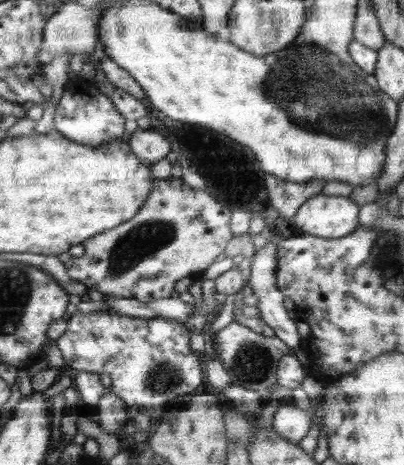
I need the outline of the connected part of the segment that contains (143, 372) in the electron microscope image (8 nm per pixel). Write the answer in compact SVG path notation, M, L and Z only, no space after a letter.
M76 311L67 316L66 331L55 340L60 349L65 364L76 371L108 374L112 380L112 393L124 400L127 407L128 419L132 420L137 414L146 413L153 419L153 426L166 410L166 404L178 396L194 394L201 390L205 376L203 358L198 356L190 346L189 324L166 320L164 318L136 318L119 315L116 312L91 311L82 313Z

